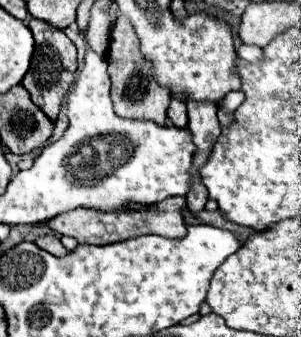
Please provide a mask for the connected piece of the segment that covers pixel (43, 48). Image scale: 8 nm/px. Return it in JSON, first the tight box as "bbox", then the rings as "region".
{"bbox":[20,19,78,123],"region":[[[30,19],[28,27],[34,33],[36,49],[34,49],[34,55],[32,55],[32,65],[30,65],[30,69],[24,75],[20,85],[30,93],[30,99],[54,123],[58,113],[60,113],[62,99],[64,99],[64,95],[68,93],[68,89],[70,89],[70,85],[74,81],[74,73],[76,73],[76,67],[78,67],[78,63],[76,63],[76,47],[62,31],[52,29],[48,23],[42,23],[38,19]]]}

